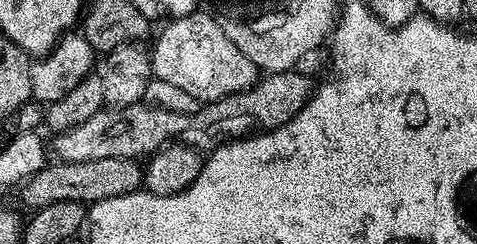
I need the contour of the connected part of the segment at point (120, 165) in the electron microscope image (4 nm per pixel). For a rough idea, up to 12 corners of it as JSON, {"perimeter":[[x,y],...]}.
{"perimeter":[[139,158],[47,163],[22,182],[27,210],[139,192]]}

